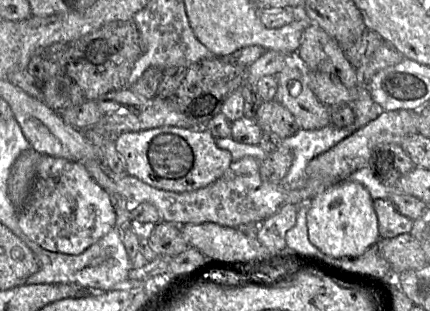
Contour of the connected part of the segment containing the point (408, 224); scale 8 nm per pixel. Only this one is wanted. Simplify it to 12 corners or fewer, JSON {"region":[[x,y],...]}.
{"region":[[375,199],[381,239],[410,233],[414,220]]}

